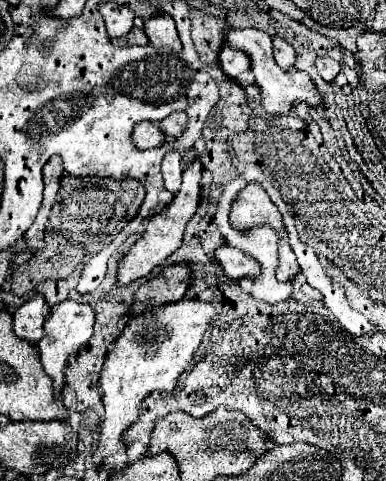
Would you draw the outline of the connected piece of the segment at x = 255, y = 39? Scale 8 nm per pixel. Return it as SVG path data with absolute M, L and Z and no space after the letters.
M229 29L225 39L231 47L241 49L251 57L251 73L255 75L255 83L261 89L261 97L263 97L261 101L263 101L263 107L267 113L289 113L289 109L293 107L295 101L305 101L315 107L323 105L321 95L307 73L293 71L293 69L283 71L281 67L277 67L277 63L273 61L273 49L271 49L273 37L269 33L259 31L259 29Z

